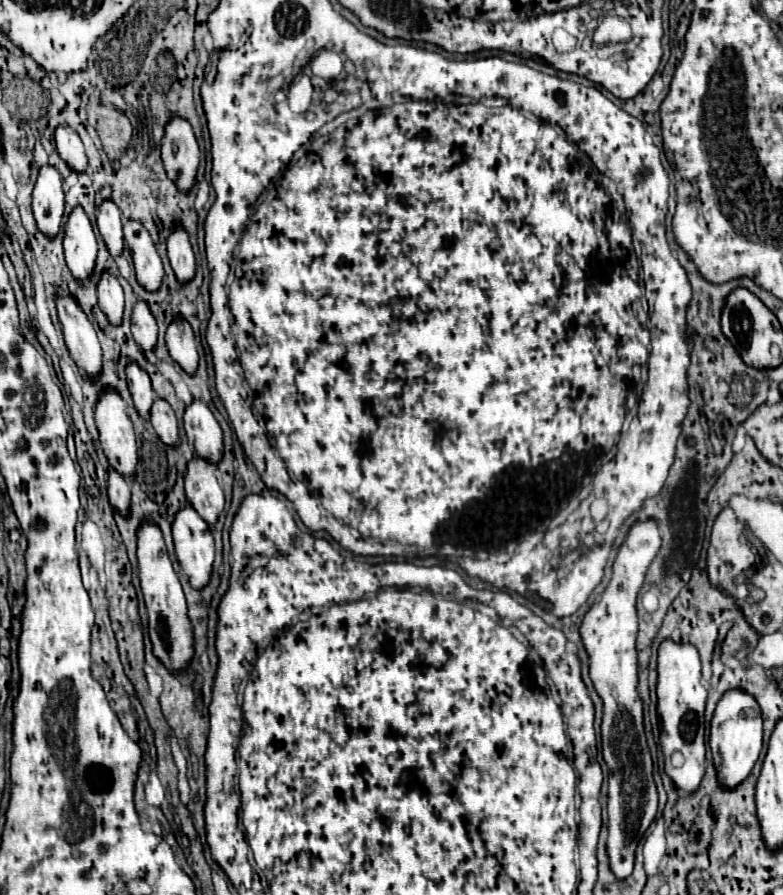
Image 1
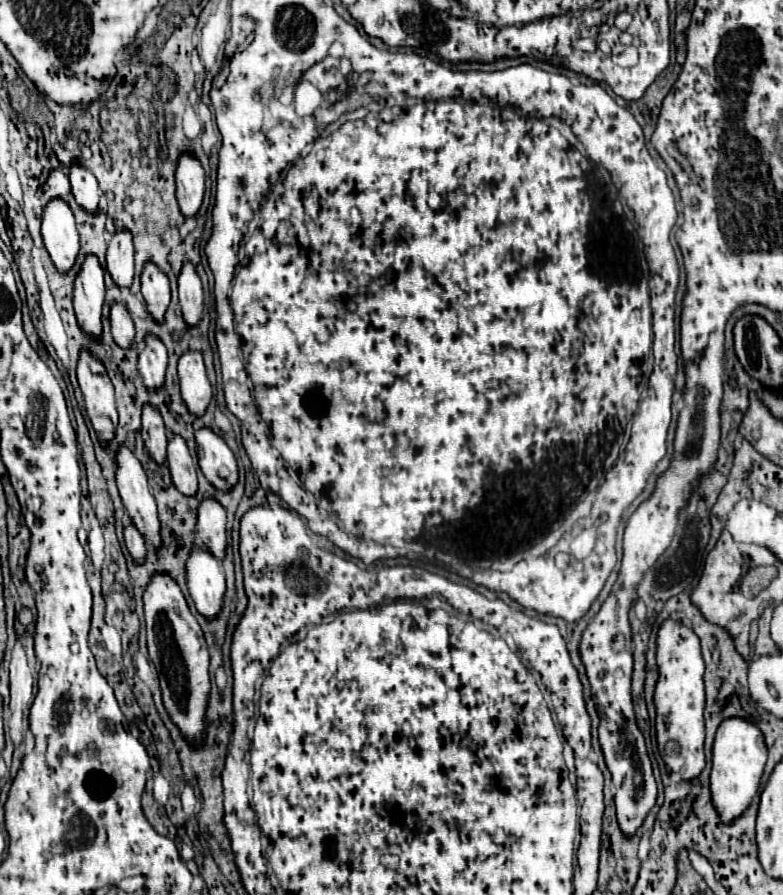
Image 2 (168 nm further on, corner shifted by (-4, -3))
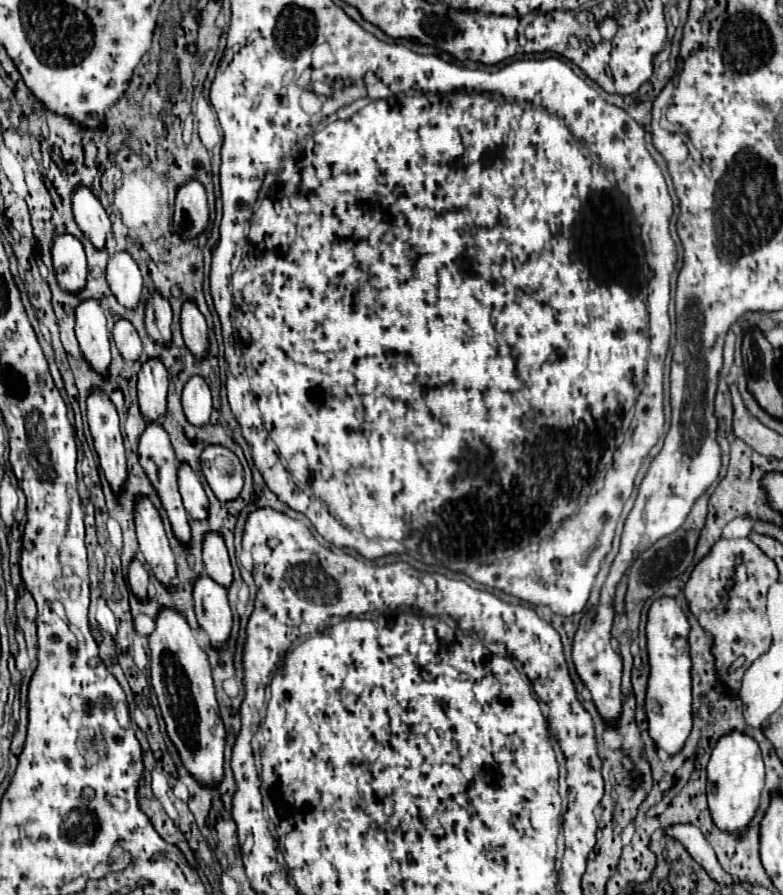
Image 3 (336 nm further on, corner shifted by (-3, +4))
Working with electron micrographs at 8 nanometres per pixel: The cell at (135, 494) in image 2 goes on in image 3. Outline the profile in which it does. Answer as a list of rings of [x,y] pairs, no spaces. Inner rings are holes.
[[[139,497],[135,503],[135,527],[137,527],[137,539],[139,539],[139,553],[143,555],[147,567],[155,573],[155,577],[169,587],[169,583],[175,579],[175,557],[169,547],[161,517],[153,503],[147,497]]]

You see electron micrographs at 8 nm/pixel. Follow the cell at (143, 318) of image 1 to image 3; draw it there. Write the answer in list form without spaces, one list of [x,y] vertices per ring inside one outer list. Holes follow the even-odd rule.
[[[149,359],[143,363],[137,383],[139,409],[147,423],[159,421],[167,411],[167,371],[161,361]]]

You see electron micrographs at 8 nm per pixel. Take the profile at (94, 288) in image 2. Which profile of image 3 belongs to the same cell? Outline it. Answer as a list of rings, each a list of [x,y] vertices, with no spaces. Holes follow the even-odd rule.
[[[97,299],[83,301],[77,309],[75,333],[85,361],[103,377],[109,375],[111,351],[109,351],[109,331],[105,325],[105,315]]]

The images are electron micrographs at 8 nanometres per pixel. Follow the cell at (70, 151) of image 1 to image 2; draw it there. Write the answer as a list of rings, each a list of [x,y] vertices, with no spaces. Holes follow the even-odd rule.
[[[72,160],[70,164],[70,184],[72,184],[72,194],[78,200],[82,208],[88,212],[96,212],[100,206],[100,188],[94,178],[94,174],[78,164],[78,160]]]

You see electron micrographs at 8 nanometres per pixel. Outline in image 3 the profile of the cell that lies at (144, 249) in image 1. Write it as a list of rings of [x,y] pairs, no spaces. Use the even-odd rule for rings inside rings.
[[[151,293],[145,309],[145,327],[149,337],[159,345],[169,345],[171,323],[173,323],[173,313],[169,301],[163,299],[159,293]]]

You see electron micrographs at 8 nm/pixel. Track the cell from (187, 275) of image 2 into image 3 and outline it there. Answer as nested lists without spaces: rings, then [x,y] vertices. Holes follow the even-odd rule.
[[[183,303],[183,313],[181,313],[181,331],[187,349],[203,359],[207,357],[209,351],[209,335],[207,335],[207,325],[205,317],[199,313],[199,309],[193,303]]]

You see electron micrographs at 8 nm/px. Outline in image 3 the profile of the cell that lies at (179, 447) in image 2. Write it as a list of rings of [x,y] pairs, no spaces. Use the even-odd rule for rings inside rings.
[[[183,463],[179,465],[179,491],[183,497],[183,505],[191,519],[207,519],[209,515],[209,501],[205,495],[205,489],[199,481],[199,477],[193,473],[193,469]]]

